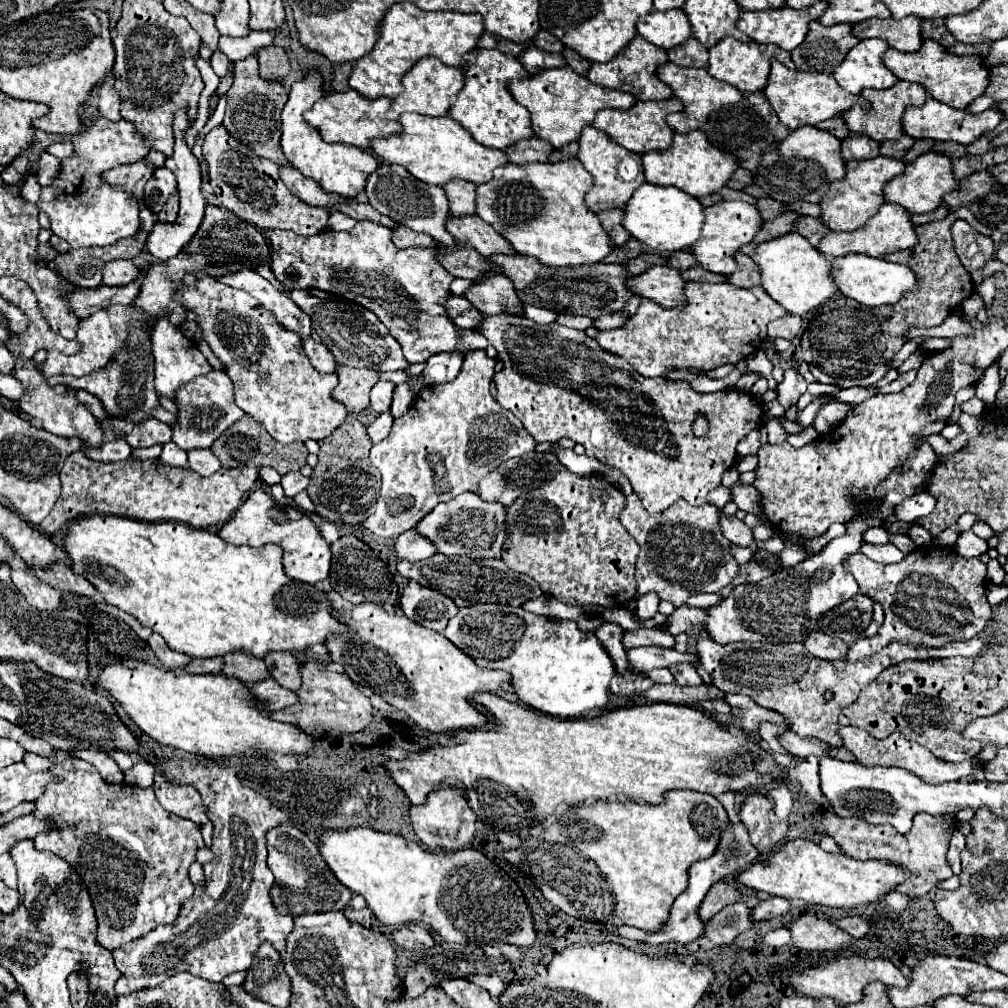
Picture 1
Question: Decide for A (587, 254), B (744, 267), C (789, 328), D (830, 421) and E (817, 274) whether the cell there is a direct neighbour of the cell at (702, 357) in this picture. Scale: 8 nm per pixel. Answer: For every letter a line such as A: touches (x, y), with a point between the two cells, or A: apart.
A: apart
B: touches (740, 286)
C: touches (769, 322)
D: apart
E: touches (771, 298)

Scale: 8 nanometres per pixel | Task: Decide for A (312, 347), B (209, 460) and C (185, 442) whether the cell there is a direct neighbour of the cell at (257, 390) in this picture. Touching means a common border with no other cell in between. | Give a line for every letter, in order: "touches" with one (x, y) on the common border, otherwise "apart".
A: touches (311, 363)
B: apart
C: touches (233, 392)

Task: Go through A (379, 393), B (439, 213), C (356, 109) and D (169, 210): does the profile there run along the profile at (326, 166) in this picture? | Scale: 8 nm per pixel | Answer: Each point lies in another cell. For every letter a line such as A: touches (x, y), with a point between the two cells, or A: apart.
A: apart
B: touches (369, 176)
C: touches (321, 136)
D: apart

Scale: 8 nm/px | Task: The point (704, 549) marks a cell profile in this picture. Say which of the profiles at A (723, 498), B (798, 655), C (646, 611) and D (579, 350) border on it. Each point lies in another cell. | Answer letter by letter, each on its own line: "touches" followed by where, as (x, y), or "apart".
A: touches (714, 506)
B: apart
C: touches (651, 591)
D: touches (666, 507)

